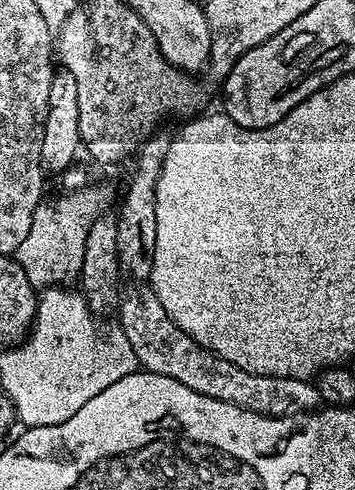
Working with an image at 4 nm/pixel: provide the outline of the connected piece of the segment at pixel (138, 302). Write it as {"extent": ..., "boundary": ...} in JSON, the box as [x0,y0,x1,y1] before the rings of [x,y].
{"extent":[118,287,321,417],"boundary":[[[132,287],[123,290],[118,301],[120,321],[118,328],[124,332],[130,347],[134,347],[136,365],[145,373],[166,375],[166,379],[178,379],[190,391],[198,391],[198,395],[210,395],[210,399],[222,399],[222,403],[234,403],[234,407],[242,407],[246,411],[254,411],[267,417],[287,417],[290,413],[288,405],[296,411],[312,411],[321,404],[315,384],[302,378],[278,378],[274,375],[254,375],[250,371],[242,371],[242,367],[234,367],[230,359],[222,359],[214,355],[206,347],[202,347],[182,327],[178,327],[168,317],[158,303],[158,295],[150,287]]]}

